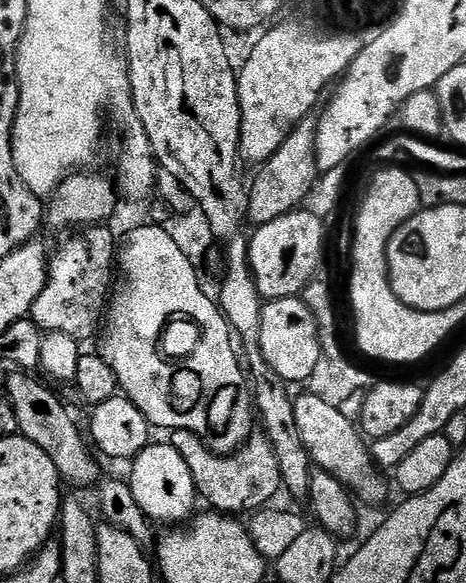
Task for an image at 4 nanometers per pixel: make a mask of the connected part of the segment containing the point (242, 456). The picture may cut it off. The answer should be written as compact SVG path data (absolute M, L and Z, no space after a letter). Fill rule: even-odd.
M175 431L169 436L169 443L184 457L188 469L192 469L194 488L203 500L211 503L218 513L253 513L265 508L266 503L277 491L283 490L280 461L276 461L276 453L272 449L265 434L254 433L234 452L233 455L217 455L209 451L202 440L190 431Z

